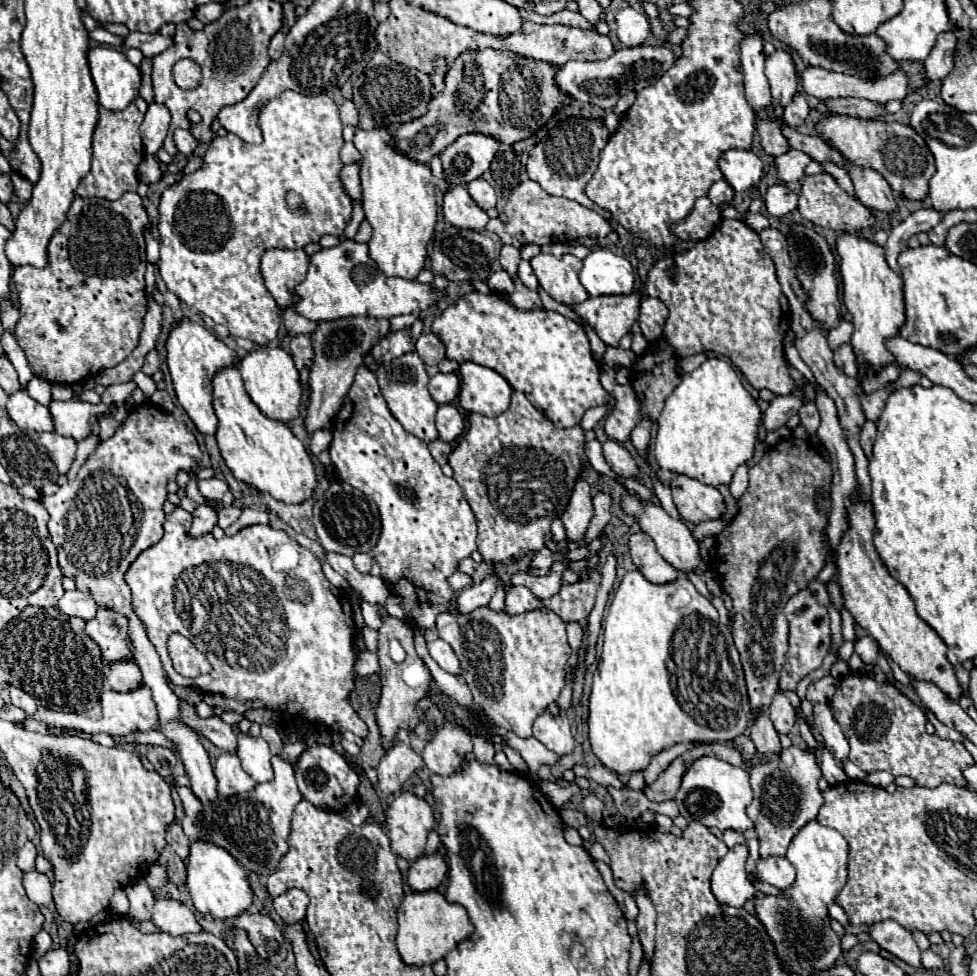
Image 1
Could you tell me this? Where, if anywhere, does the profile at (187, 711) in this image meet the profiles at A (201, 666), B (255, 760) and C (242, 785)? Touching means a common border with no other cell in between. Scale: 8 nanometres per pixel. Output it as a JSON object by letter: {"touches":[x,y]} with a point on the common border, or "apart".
{"A":"apart","B":{"touches":[237,743]},"C":{"touches":[229,752]}}

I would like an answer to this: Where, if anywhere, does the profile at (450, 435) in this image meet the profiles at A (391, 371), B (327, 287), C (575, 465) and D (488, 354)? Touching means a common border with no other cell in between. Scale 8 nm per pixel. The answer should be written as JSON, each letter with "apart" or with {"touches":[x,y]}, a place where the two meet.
{"A":{"touches":[435,423]},"B":"apart","C":{"touches":[464,431]},"D":"apart"}

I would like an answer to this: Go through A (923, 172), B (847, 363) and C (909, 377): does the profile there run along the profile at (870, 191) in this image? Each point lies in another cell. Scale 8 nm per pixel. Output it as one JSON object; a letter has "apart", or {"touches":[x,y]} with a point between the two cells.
{"A":{"touches":[878,173]},"B":"apart","C":"apart"}

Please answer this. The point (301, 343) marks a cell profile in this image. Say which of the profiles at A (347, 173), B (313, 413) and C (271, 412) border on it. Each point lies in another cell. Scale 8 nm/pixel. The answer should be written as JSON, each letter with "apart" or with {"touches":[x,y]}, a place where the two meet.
{"A":"apart","B":{"touches":[312,350]},"C":{"touches":[294,361]}}

